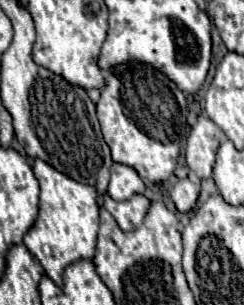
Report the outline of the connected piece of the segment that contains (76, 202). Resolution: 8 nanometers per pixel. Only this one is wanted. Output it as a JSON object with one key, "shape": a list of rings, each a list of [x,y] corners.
{"shape":[[[34,160],[34,174],[40,182],[40,204],[38,218],[32,228],[24,236],[24,244],[38,258],[44,272],[62,286],[62,270],[80,260],[92,258],[96,250],[96,234],[98,234],[98,202],[96,188],[90,184],[80,184],[62,172],[56,172],[44,160]]]}

